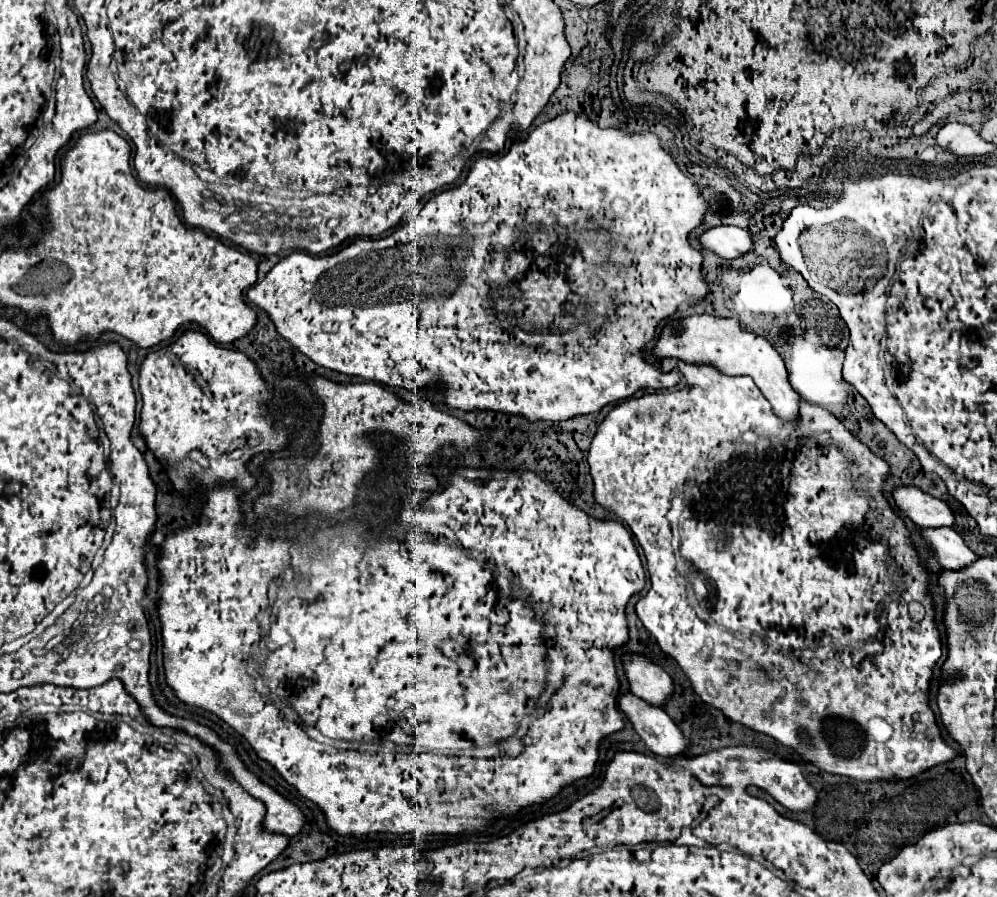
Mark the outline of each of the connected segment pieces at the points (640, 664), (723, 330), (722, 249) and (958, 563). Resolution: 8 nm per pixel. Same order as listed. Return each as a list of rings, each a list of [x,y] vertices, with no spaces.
[[[630,654],[622,658],[622,664],[632,694],[650,702],[652,706],[668,704],[674,694],[674,682],[656,662],[640,654]]]
[[[702,314],[702,316],[690,316],[686,320],[670,320],[656,342],[654,352],[662,358],[674,356],[694,364],[714,364],[720,372],[728,376],[748,374],[750,378],[754,378],[760,392],[772,404],[774,414],[778,418],[782,420],[798,418],[800,396],[788,384],[788,372],[780,354],[770,346],[766,338],[742,330],[738,320],[734,318],[730,320],[730,318],[716,318],[716,316]]]
[[[718,226],[718,228],[710,228],[702,234],[700,238],[702,246],[712,250],[714,254],[722,256],[722,258],[740,258],[744,254],[748,254],[754,246],[754,240],[750,236],[750,232],[736,228],[736,226]]]
[[[926,528],[922,536],[932,546],[940,564],[948,570],[960,570],[978,560],[978,554],[974,554],[952,528]]]

